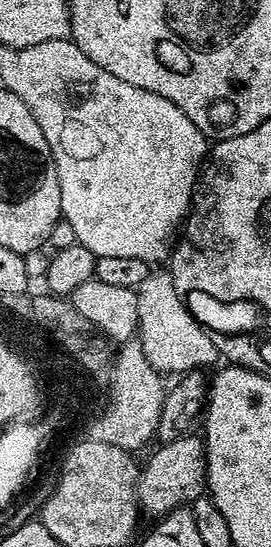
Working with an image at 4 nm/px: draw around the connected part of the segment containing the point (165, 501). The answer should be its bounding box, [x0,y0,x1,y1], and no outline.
[137,433,207,517]

